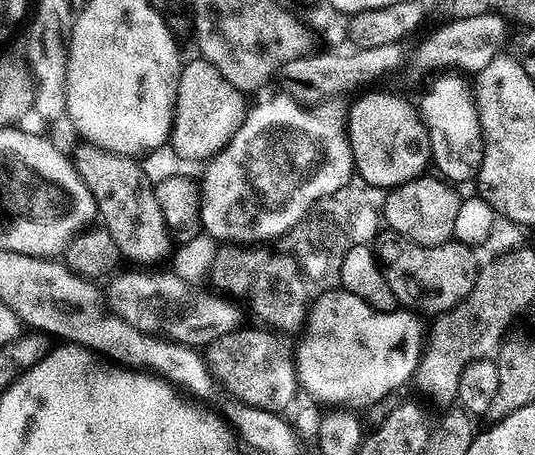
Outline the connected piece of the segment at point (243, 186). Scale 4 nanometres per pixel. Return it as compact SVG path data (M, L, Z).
M284 92L278 93L276 98L266 98L263 102L258 102L249 107L246 111L246 119L244 124L240 124L238 131L232 136L232 140L213 158L205 163L202 178L200 177L200 203L201 203L201 229L207 230L212 237L220 244L237 244L242 248L250 248L255 244L266 244L262 242L270 242L273 238L289 235L293 231L295 224L317 204L324 196L332 196L332 192L336 192L340 188L344 188L344 184L348 184L355 177L356 171L354 161L352 160L352 152L350 151L350 142L346 139L346 119L343 111L337 110L334 104L319 104L313 108L301 106L295 98L291 98Z

